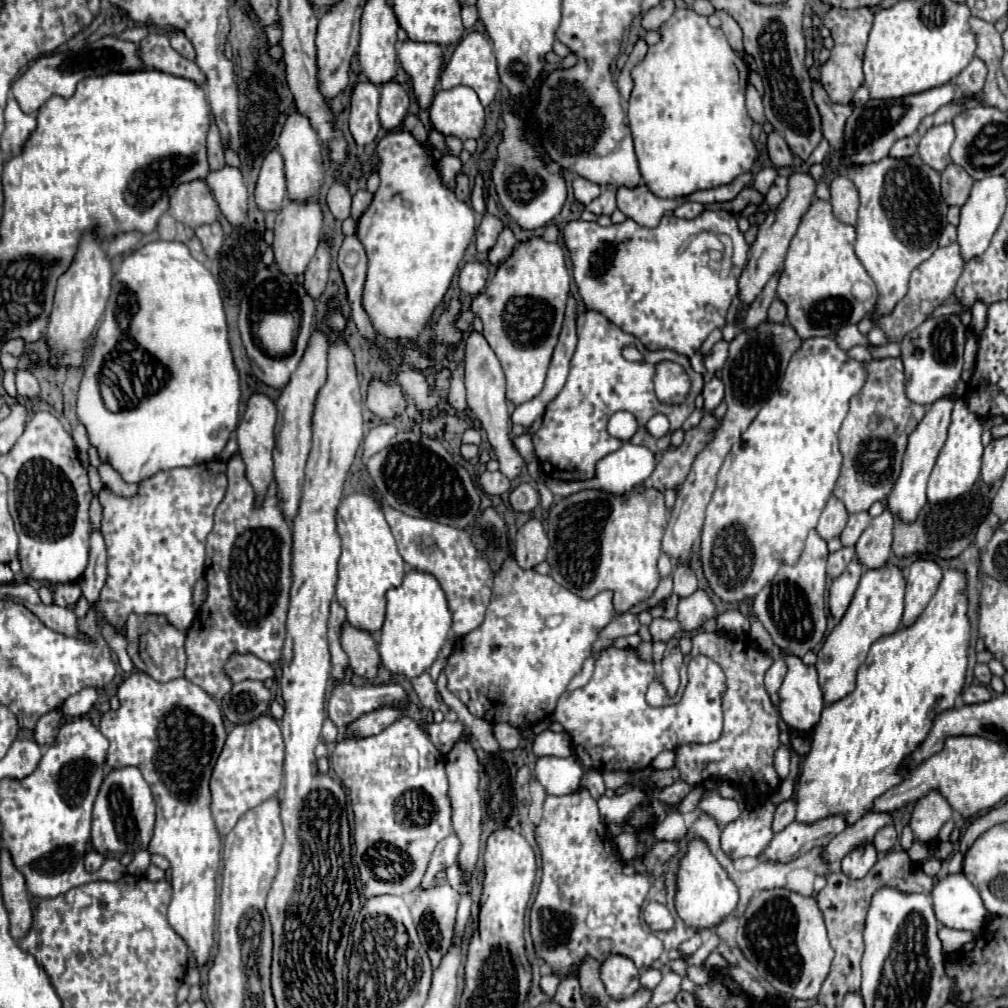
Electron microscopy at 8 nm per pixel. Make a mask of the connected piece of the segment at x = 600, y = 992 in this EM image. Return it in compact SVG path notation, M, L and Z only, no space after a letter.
M588 959L582 969L580 969L580 985L582 985L582 993L584 995L596 995L596 999L600 999L600 1003L608 1003L608 995L604 991L604 985L600 981L600 967L598 961Z

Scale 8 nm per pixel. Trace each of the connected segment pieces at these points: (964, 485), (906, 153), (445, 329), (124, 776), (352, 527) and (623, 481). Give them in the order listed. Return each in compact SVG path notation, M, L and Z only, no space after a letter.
M956 399L954 411L952 411L952 423L948 427L948 439L938 455L938 461L932 469L930 481L928 481L928 501L930 503L942 503L950 499L962 497L966 491L972 489L980 475L980 461L982 461L982 429L984 423L968 411L968 405L964 399Z
M904 137L904 139L894 143L894 147L890 149L890 157L896 157L896 159L912 157L916 153L916 147L918 147L918 139L916 137Z
M454 299L450 301L448 309L442 313L438 325L436 325L436 341L444 345L456 345L462 339L462 331L454 327L456 317L460 315L460 301Z
M120 767L120 769L112 769L102 787L100 793L96 797L94 803L94 813L92 813L92 847L96 851L100 851L100 855L104 857L122 857L124 853L138 853L142 849L148 847L150 839L152 839L152 829L154 829L154 799L150 793L148 783L144 781L142 773L138 767Z
M352 493L342 499L336 515L342 555L338 561L336 599L348 613L348 623L370 635L378 633L386 613L386 591L400 587L404 579L404 559L396 549L394 535L384 519L382 509L368 493Z
M624 443L618 451L606 455L604 459L600 459L596 463L596 471L594 471L592 479L578 479L578 481L546 479L546 485L558 497L568 497L568 495L574 495L574 493L584 491L584 489L598 489L598 491L608 491L612 495L624 495L624 493L632 491L634 487L642 485L650 477L650 473L654 471L654 467L656 467L656 459L654 459L654 453L650 449L646 449L642 445Z

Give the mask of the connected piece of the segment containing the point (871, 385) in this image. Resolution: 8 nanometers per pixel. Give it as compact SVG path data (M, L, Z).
M900 359L864 361L864 369L868 379L860 393L850 399L848 415L838 431L844 461L834 495L846 505L848 513L868 511L872 503L882 501L892 491L902 469L908 435L926 413L924 405L908 401L904 393L904 367Z

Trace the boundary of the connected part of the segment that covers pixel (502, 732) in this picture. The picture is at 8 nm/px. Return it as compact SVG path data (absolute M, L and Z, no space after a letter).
M495 723L494 724L494 737L498 741L498 745L504 749L504 751L512 751L518 747L520 743L520 731L510 727L508 723Z

